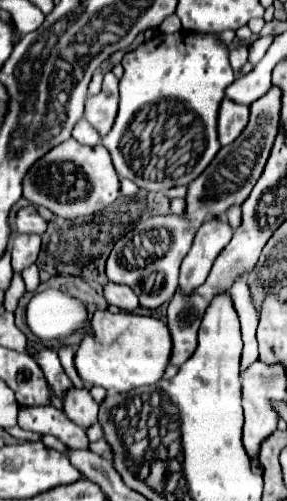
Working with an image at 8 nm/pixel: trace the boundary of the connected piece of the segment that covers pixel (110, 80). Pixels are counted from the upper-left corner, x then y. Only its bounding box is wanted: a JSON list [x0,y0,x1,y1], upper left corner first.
[85,70,119,138]

